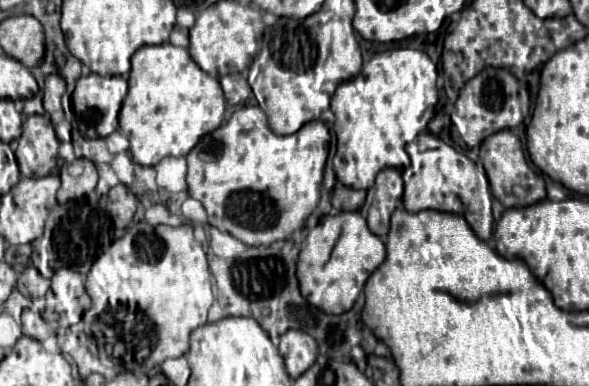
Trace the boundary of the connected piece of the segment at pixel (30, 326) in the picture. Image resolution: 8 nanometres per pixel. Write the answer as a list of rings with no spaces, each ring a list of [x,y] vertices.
[[[25,309],[23,311],[23,333],[29,335],[29,337],[33,337],[33,339],[37,339],[37,341],[45,341],[47,337],[53,335],[53,329],[41,317],[41,313]]]

